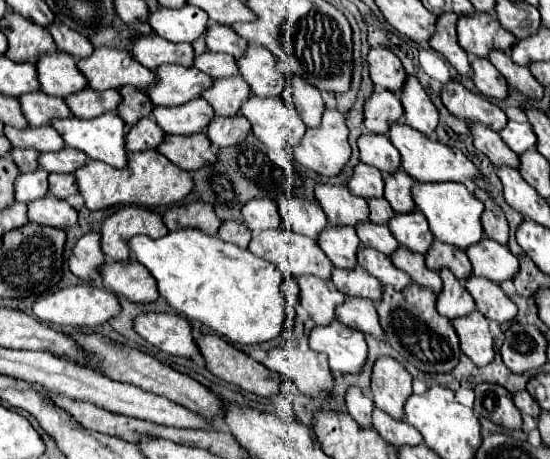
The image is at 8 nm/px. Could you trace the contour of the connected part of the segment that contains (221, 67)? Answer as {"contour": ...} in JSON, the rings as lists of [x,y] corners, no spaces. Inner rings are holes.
{"contour":[[[205,52],[195,58],[195,68],[209,74],[211,78],[233,78],[239,76],[237,72],[237,60],[229,54],[217,54],[217,52]]]}

